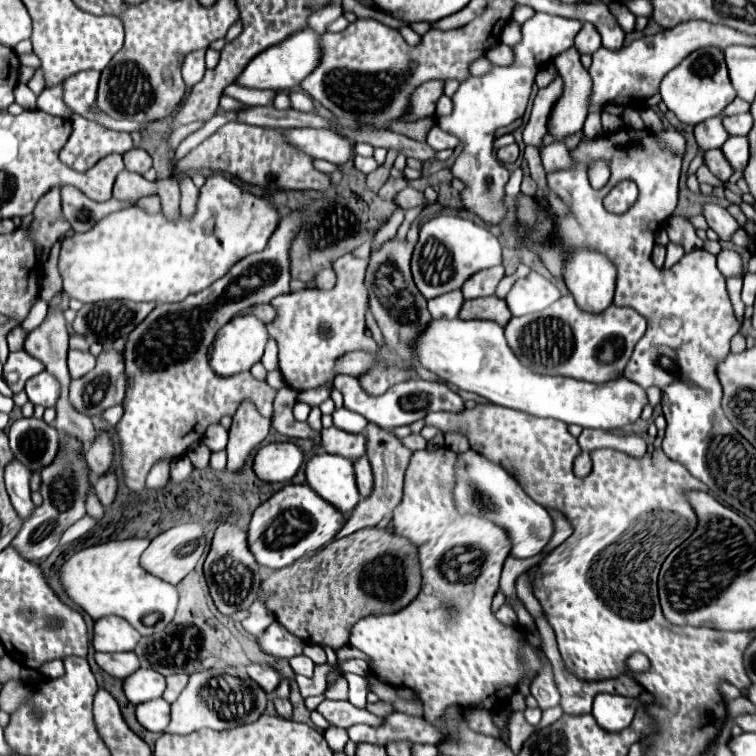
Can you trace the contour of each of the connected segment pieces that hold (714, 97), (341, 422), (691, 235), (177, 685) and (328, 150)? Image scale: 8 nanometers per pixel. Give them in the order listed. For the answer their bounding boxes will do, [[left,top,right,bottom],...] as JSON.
[[661,48,735,124],[332,408,368,434],[665,216,703,252],[163,674,187,702],[281,128,353,166]]

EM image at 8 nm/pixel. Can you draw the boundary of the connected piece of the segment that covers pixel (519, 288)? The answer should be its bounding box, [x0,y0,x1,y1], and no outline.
[505,272,559,316]

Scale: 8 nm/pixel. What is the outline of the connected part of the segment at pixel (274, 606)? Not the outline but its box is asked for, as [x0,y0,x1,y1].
[259,528,421,650]

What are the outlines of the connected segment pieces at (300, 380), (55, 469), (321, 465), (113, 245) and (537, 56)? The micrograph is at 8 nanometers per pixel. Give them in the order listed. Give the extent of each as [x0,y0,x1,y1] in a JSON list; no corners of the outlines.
[[267,254,377,392],[11,432,91,560],[305,454,361,514],[59,174,277,302],[439,12,579,226]]

